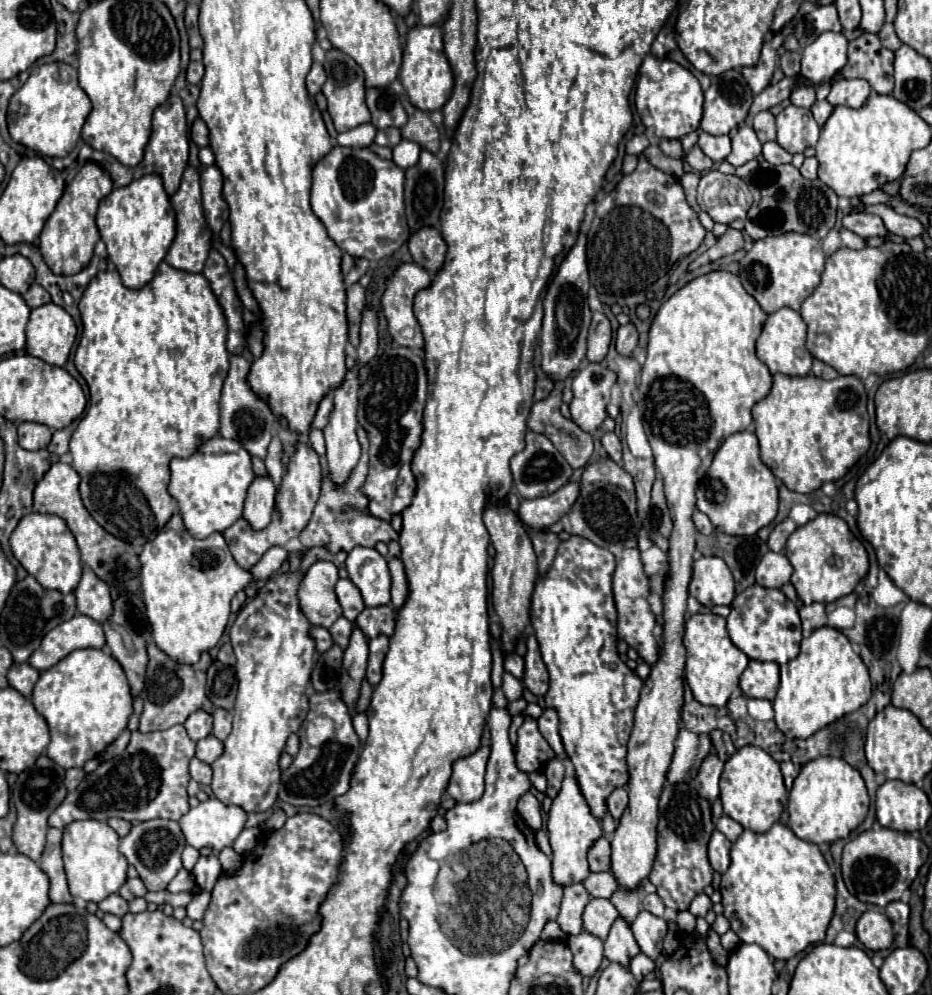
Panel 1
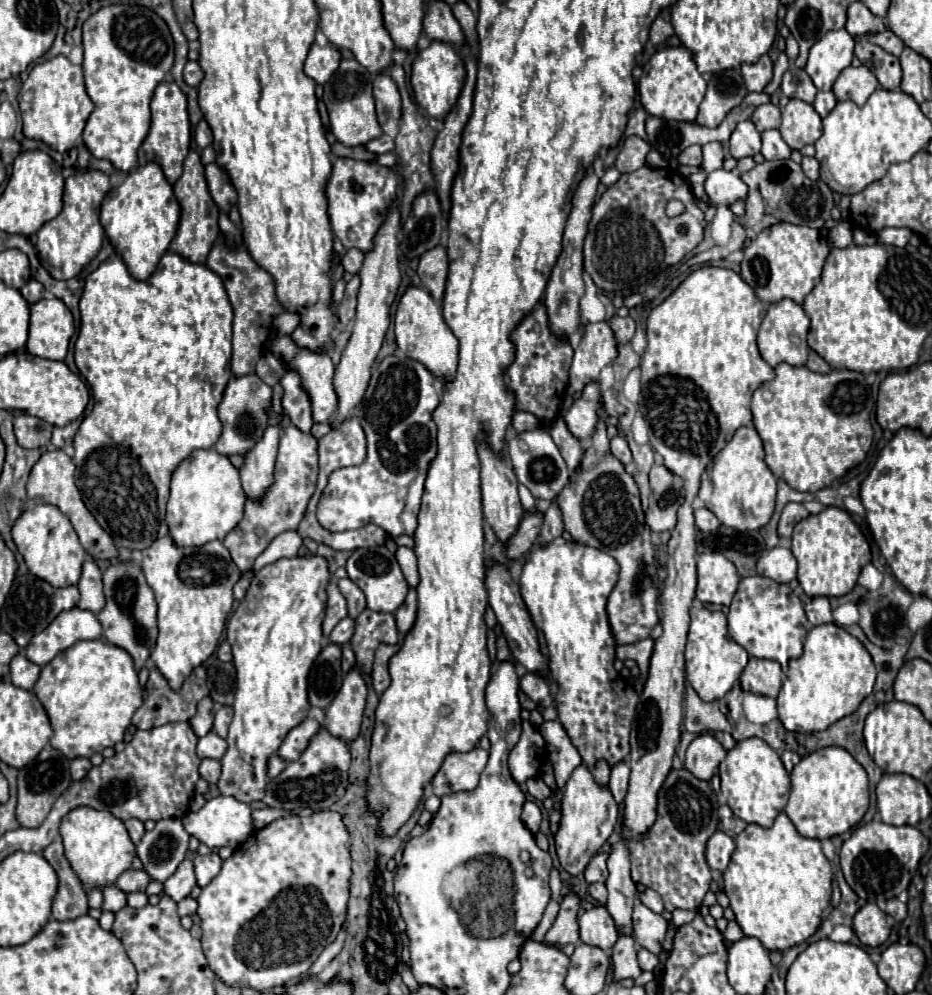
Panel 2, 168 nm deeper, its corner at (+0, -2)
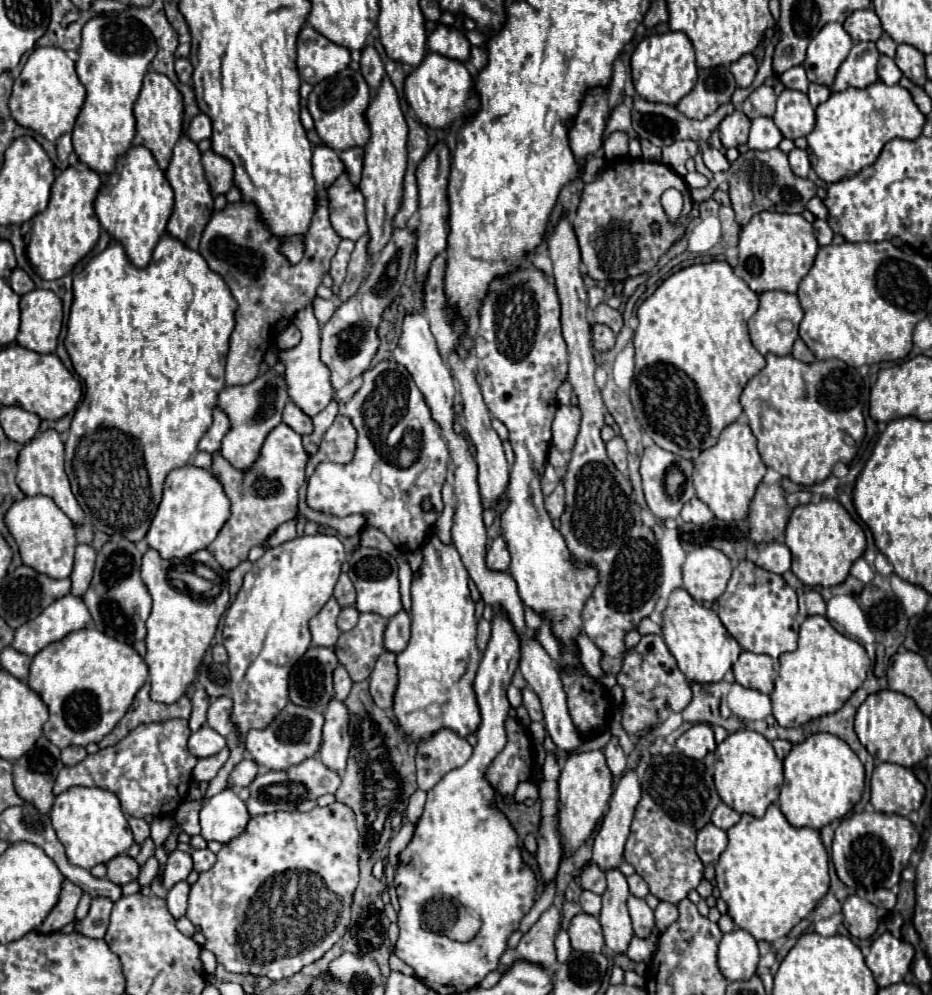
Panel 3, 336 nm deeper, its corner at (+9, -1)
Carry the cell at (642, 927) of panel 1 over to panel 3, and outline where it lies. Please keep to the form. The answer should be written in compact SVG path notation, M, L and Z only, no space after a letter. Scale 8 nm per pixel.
M629 897L627 901L627 907L629 907L629 915L633 919L633 931L635 931L635 937L639 939L647 939L655 927L655 917L653 917L653 911L649 909L649 905L645 903L645 899L639 899L639 897Z

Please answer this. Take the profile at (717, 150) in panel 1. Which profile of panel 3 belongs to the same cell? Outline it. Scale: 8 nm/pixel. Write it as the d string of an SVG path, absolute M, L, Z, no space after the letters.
M705 147L703 149L703 161L705 161L705 165L707 165L707 169L711 173L719 173L719 171L727 171L729 169L727 157L721 151L713 149L713 147Z

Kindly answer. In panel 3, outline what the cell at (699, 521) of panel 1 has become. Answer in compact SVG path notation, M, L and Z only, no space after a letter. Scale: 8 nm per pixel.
M691 499L691 501L683 507L683 511L681 511L681 521L685 521L685 523L703 525L703 523L707 523L707 521L711 521L711 519L713 519L711 509L709 509L703 501L699 501L699 499Z

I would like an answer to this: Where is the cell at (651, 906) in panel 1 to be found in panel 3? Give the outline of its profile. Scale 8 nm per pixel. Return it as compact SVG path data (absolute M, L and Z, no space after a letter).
M635 873L635 875L631 875L629 879L627 879L627 883L629 883L629 891L631 891L631 895L635 895L635 897L647 897L649 895L649 887L647 887L647 883Z

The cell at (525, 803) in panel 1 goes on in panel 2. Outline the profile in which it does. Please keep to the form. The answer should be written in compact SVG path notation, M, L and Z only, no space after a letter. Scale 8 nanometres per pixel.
M526 802L524 808L522 808L522 820L524 824L536 834L538 832L538 826L540 826L542 821L542 811L541 808L535 802Z

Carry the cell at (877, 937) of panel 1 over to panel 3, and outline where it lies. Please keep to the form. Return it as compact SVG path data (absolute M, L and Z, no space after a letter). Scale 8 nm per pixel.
M857 895L847 897L843 905L843 925L857 939L869 939L877 931L877 911L875 907Z

